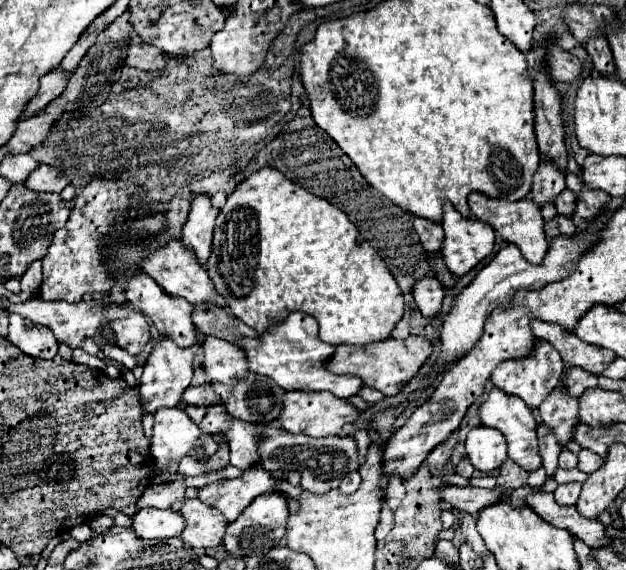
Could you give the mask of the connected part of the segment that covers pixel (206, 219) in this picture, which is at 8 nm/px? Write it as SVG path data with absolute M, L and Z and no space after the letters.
M195 196L189 212L189 220L183 226L183 244L195 252L197 262L205 268L211 256L213 228L217 218L217 208L213 208L209 196Z

